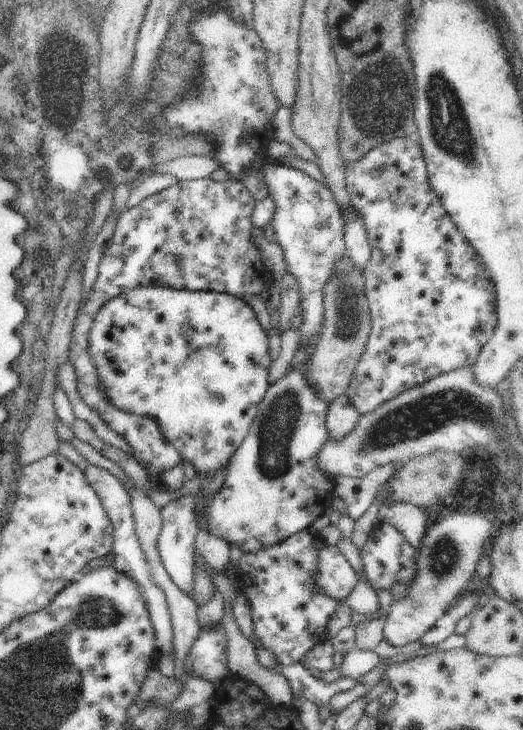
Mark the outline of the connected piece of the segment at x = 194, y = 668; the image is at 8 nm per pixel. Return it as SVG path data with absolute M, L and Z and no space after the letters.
M222 622L216 629L201 629L200 636L184 659L185 675L190 673L211 681L226 678L229 672L226 658L227 638Z

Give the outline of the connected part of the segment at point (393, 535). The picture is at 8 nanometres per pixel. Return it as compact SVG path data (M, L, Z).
M388 523L377 524L371 530L361 552L365 557L369 585L376 592L384 590L384 588L390 591L396 582L410 586L416 578L418 550L408 544L404 535L394 525Z

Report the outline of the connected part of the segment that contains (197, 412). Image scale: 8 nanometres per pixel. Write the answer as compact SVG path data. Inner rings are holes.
M154 285L128 289L107 300L100 307L92 321L87 339L89 357L96 367L101 390L105 394L104 401L108 401L113 407L119 408L121 411L154 419L159 424L166 440L178 449L182 460L192 464L194 470L196 470L195 476L214 476L227 466L229 458L240 448L242 441L246 438L251 422L258 412L259 404L265 397L270 385L268 383L268 367L272 360L269 355L269 336L267 330L260 325L256 312L246 298L216 291L189 291Z

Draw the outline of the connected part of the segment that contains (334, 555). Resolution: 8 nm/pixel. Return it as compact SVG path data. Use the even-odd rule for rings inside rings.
M336 545L319 548L317 571L313 578L317 591L336 602L344 601L358 582L357 574Z

